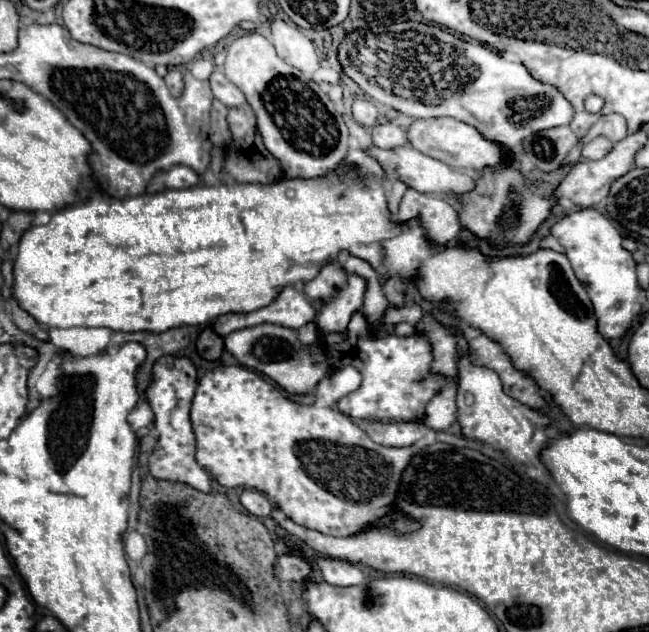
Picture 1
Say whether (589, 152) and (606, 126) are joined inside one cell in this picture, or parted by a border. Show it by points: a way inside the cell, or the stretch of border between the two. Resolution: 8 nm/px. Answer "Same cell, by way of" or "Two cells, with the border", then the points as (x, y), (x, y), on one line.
Two cells, with the border (582, 144), (587, 144), (595, 139), (595, 137), (600, 136), (607, 137), (614, 144)

